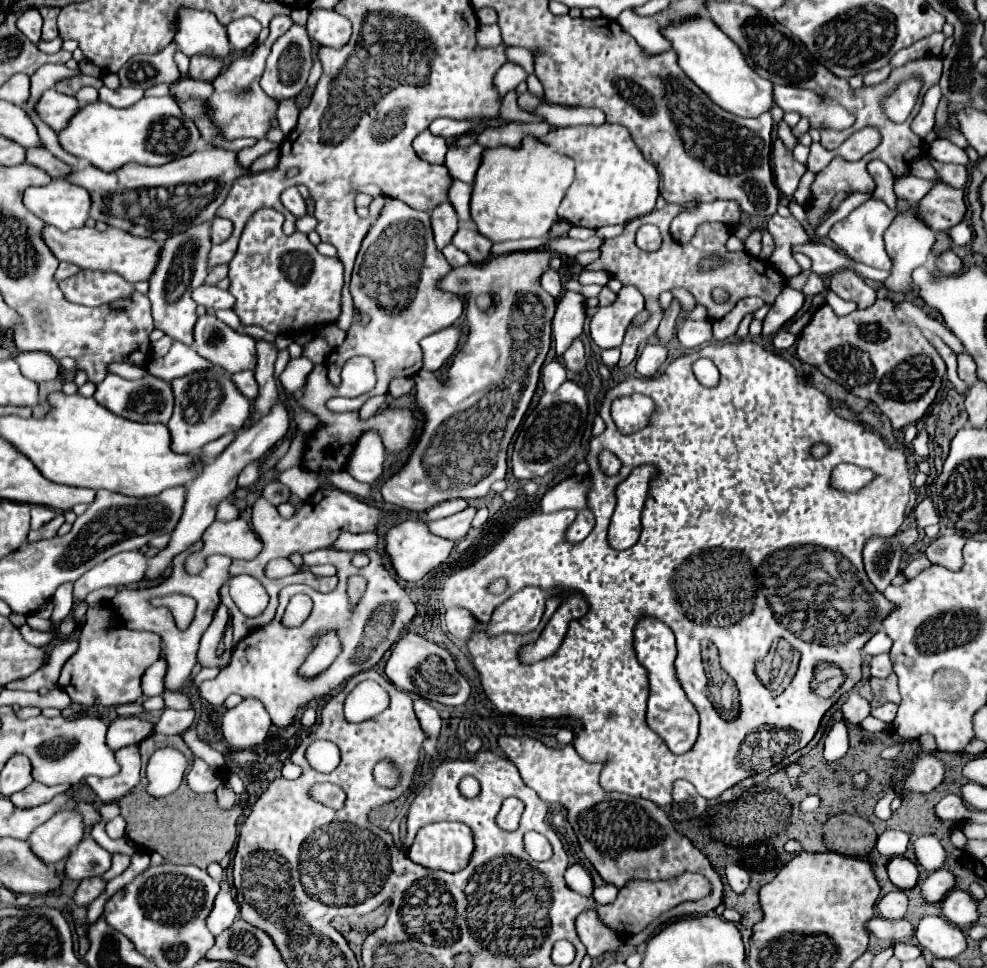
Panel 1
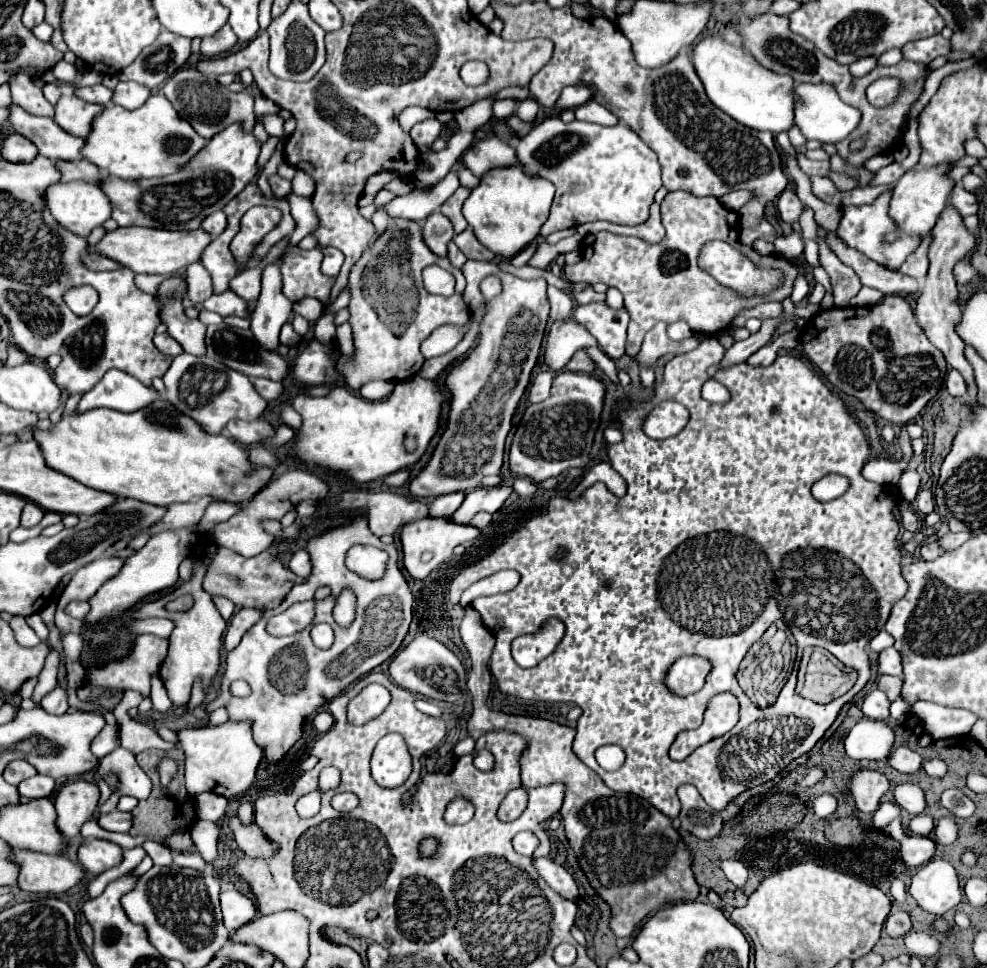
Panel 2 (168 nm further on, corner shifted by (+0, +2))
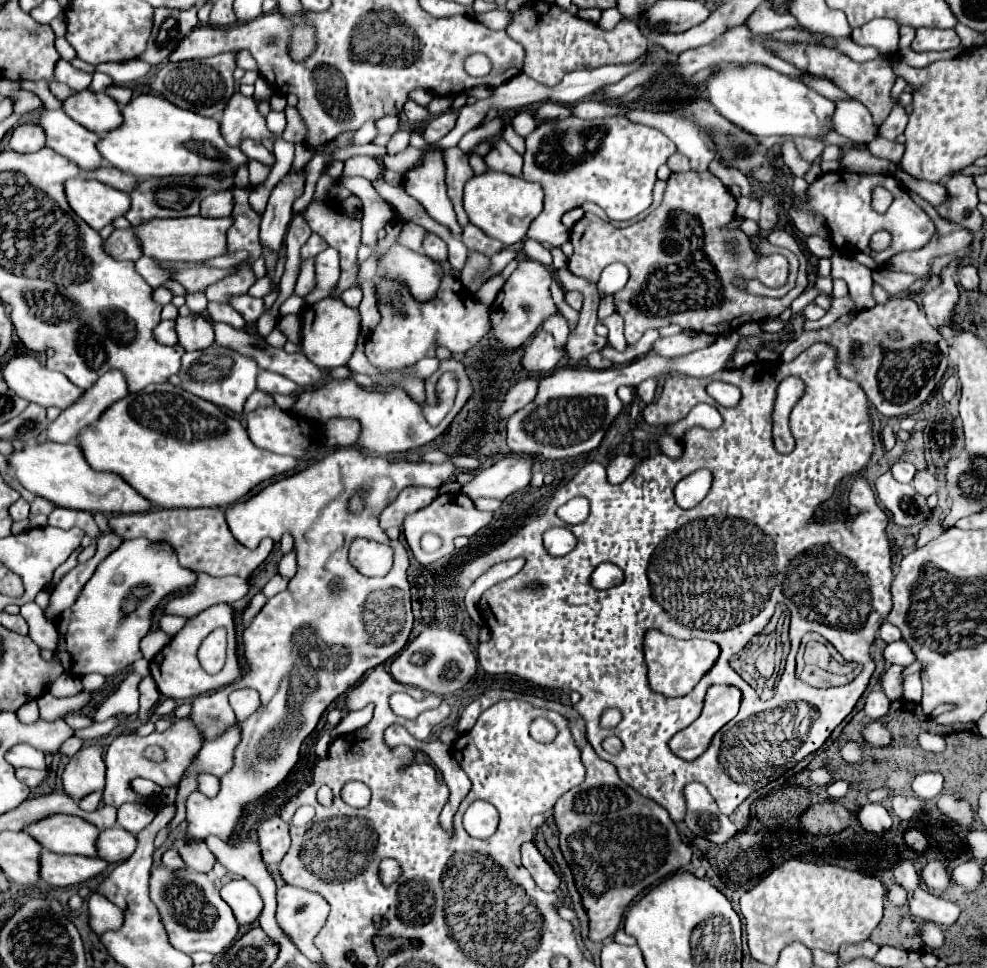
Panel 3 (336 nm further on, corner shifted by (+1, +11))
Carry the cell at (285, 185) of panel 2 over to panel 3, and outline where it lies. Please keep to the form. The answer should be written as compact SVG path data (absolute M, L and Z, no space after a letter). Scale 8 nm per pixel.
M243 139L241 141L241 151L249 157L249 159L257 159L257 161L263 161L267 167L271 167L275 163L275 157L273 153L269 153L261 143L257 141L251 141L251 139Z

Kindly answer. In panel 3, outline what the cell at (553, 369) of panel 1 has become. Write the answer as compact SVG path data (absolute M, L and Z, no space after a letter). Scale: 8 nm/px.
M527 377L527 379L511 385L511 389L507 391L507 395L501 399L499 419L507 421L513 413L517 413L519 409L523 409L527 403L531 403L533 397L535 397L537 385L539 385L539 381L533 379L533 377Z

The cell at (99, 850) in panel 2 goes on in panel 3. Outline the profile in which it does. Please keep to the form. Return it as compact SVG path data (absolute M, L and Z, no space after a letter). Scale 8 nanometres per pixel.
M123 827L105 829L99 835L97 849L99 849L99 857L109 861L109 863L125 861L137 849L137 837L133 833L129 833L129 831L125 831Z

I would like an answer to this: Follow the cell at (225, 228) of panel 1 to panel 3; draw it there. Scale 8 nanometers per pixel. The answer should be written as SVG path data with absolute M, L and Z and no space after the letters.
M227 189L227 191L205 197L201 201L201 215L203 217L229 217L233 211L233 205L235 205L233 193Z

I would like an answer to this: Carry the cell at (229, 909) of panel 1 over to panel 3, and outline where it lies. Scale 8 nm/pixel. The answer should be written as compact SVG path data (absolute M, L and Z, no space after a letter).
M233 879L221 889L221 899L233 909L239 925L251 925L257 921L263 909L261 895L247 879Z

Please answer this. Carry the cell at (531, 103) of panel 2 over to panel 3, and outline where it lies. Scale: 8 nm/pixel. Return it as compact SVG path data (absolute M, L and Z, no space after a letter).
M521 111L521 113L517 113L515 115L515 119L513 119L513 129L517 131L517 135L521 135L523 139L529 135L529 133L533 133L535 131L535 127L537 127L537 121L533 119L533 115L531 113L527 113L527 111Z

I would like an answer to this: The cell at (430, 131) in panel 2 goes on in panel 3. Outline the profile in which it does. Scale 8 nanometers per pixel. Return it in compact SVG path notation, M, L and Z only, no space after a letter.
M407 101L407 103L403 105L403 113L407 115L409 123L421 123L421 121L429 119L429 113L425 111L425 107L417 105L415 101Z

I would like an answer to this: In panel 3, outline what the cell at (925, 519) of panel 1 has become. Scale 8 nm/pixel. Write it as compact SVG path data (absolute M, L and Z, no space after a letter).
M923 469L923 471L917 471L917 475L913 479L913 487L917 489L917 493L929 497L931 493L937 491L937 479L935 479L933 473L929 473L927 469Z

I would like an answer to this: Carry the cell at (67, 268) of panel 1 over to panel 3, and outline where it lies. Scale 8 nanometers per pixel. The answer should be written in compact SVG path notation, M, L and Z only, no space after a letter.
M115 229L111 233L111 237L105 241L105 249L111 257L115 259L129 259L129 261L137 261L139 257L143 257L141 245L137 235L133 233L133 229Z

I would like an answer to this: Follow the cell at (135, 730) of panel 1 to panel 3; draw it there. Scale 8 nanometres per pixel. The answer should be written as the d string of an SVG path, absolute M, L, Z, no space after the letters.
M69 737L63 745L61 745L61 749L59 749L59 753L63 755L63 757L73 757L77 751L79 751L79 747L83 745L83 741L81 739L77 739L77 737Z

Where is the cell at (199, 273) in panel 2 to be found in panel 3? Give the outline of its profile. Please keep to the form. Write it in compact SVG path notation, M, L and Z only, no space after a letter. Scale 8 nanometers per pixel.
M191 293L185 297L187 307L191 309L191 315L199 315L207 307L207 297L205 293Z

